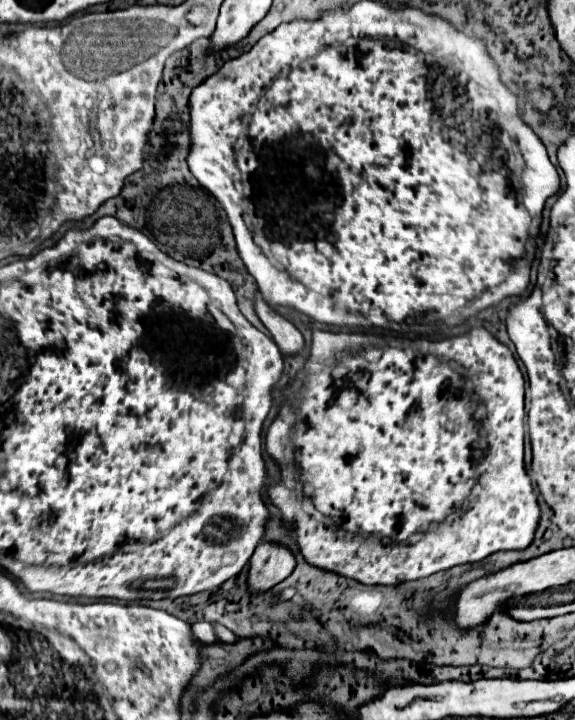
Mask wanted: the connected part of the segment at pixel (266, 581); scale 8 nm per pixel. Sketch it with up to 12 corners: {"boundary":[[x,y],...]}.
{"boundary":[[262,542],[250,558],[248,590],[260,594],[290,576],[290,550]]}

